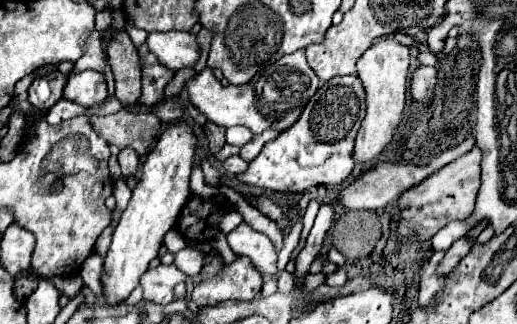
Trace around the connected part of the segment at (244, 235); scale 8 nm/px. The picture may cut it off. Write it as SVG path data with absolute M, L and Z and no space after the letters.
M241 222L235 230L231 230L227 234L229 246L237 256L249 256L251 262L263 272L263 276L273 276L277 272L277 254L275 248L271 244L271 240L261 234L255 232L247 222Z

